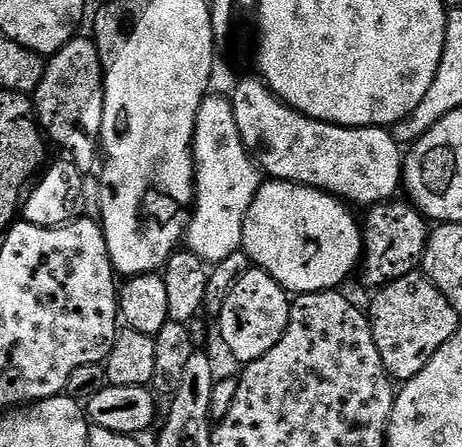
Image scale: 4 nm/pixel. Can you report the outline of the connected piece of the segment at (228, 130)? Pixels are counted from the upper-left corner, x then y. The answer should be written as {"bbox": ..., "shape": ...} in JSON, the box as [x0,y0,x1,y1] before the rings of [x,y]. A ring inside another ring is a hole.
{"bbox":[185,94,261,266],"shape":[[[208,94],[203,97],[195,119],[193,155],[195,157],[195,202],[191,222],[187,225],[185,244],[190,251],[196,252],[208,265],[213,266],[217,262],[229,258],[229,254],[242,249],[243,223],[247,217],[247,206],[257,194],[261,183],[260,169],[251,159],[243,144],[241,134],[237,130],[237,118],[231,109],[231,101],[226,95]]]}

